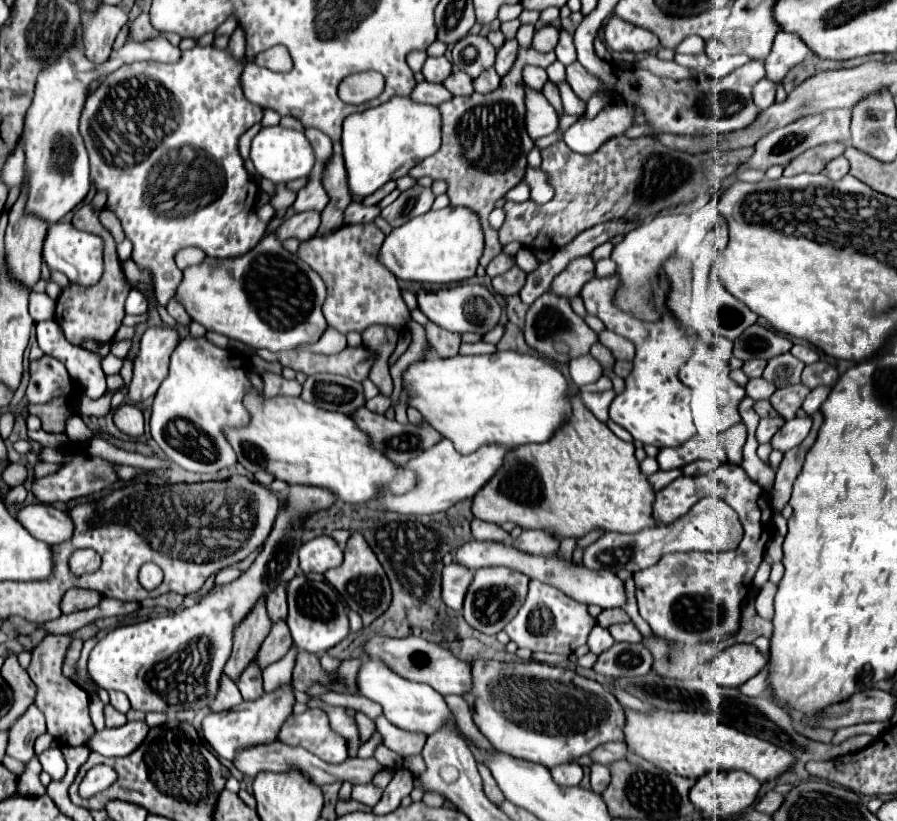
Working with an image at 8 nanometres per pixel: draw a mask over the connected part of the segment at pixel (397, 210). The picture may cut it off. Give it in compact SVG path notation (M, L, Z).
M412 186L408 190L404 190L390 206L386 206L382 210L382 218L392 226L398 228L402 224L406 224L408 220L426 214L432 208L434 202L434 194L430 188L424 186Z

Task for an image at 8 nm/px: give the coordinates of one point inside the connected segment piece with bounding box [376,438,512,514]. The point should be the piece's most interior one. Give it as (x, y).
(445, 477)

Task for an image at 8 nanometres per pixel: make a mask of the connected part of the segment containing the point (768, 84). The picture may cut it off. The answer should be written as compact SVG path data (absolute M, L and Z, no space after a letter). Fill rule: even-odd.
M762 78L760 82L754 84L752 92L754 92L754 94L752 94L752 102L754 102L756 106L760 106L762 110L774 104L774 92L776 92L776 90L774 90L774 82L772 82L772 80Z

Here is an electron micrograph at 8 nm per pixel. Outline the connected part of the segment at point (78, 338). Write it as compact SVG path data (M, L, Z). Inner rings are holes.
M84 204L80 210L74 212L74 218L72 218L72 224L76 228L94 232L94 234L98 234L104 240L104 276L92 288L82 288L82 286L70 284L70 288L64 288L62 296L58 298L54 320L60 324L64 336L66 336L66 340L70 344L80 344L84 338L92 338L92 340L98 340L98 342L112 340L114 334L116 334L116 330L122 324L122 318L124 318L124 300L126 300L126 296L130 292L130 286L124 282L124 272L122 272L120 260L116 256L114 238L100 224L98 214L100 212L94 210L92 204Z

